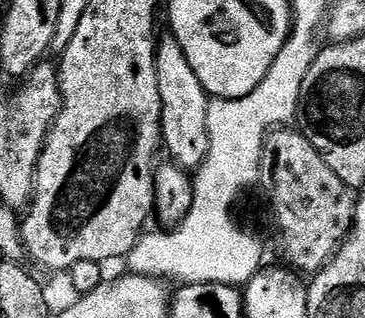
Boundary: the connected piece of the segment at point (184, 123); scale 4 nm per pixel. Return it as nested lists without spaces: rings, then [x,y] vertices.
[[[161,34],[156,44],[156,68],[158,69],[158,93],[162,93],[162,140],[163,150],[175,166],[192,173],[203,167],[208,160],[210,129],[208,128],[208,91],[198,81],[198,73],[190,69],[182,45],[175,35]]]

